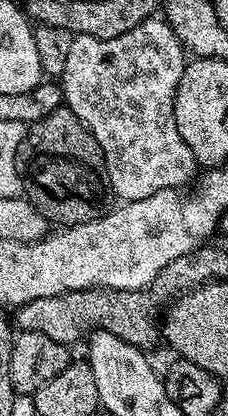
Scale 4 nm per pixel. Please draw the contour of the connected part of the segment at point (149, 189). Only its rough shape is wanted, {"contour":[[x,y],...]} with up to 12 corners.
{"contour":[[162,18],[74,37],[65,107],[119,201],[182,190],[187,49]]}

